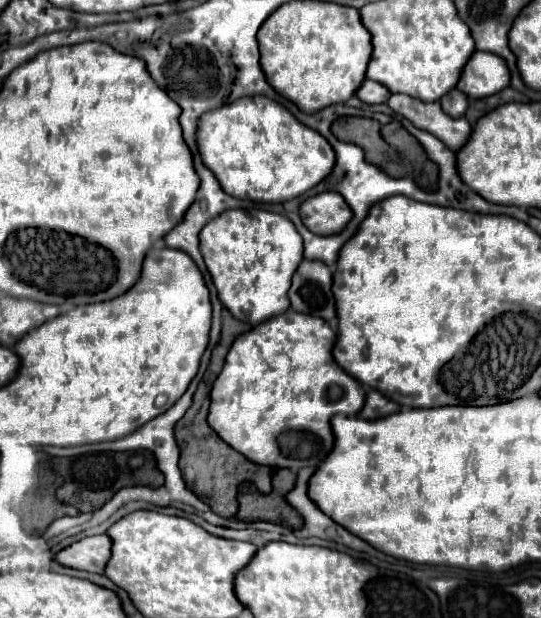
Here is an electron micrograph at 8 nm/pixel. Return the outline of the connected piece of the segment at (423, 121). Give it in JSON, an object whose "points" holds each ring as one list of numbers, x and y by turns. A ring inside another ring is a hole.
{"points":[[392,95,388,99,388,107,406,117,414,127,438,135,438,139,444,141,452,151,458,151,468,141,472,131,470,123,464,117,452,119,450,115,442,113,438,101,424,103,408,95]]}

